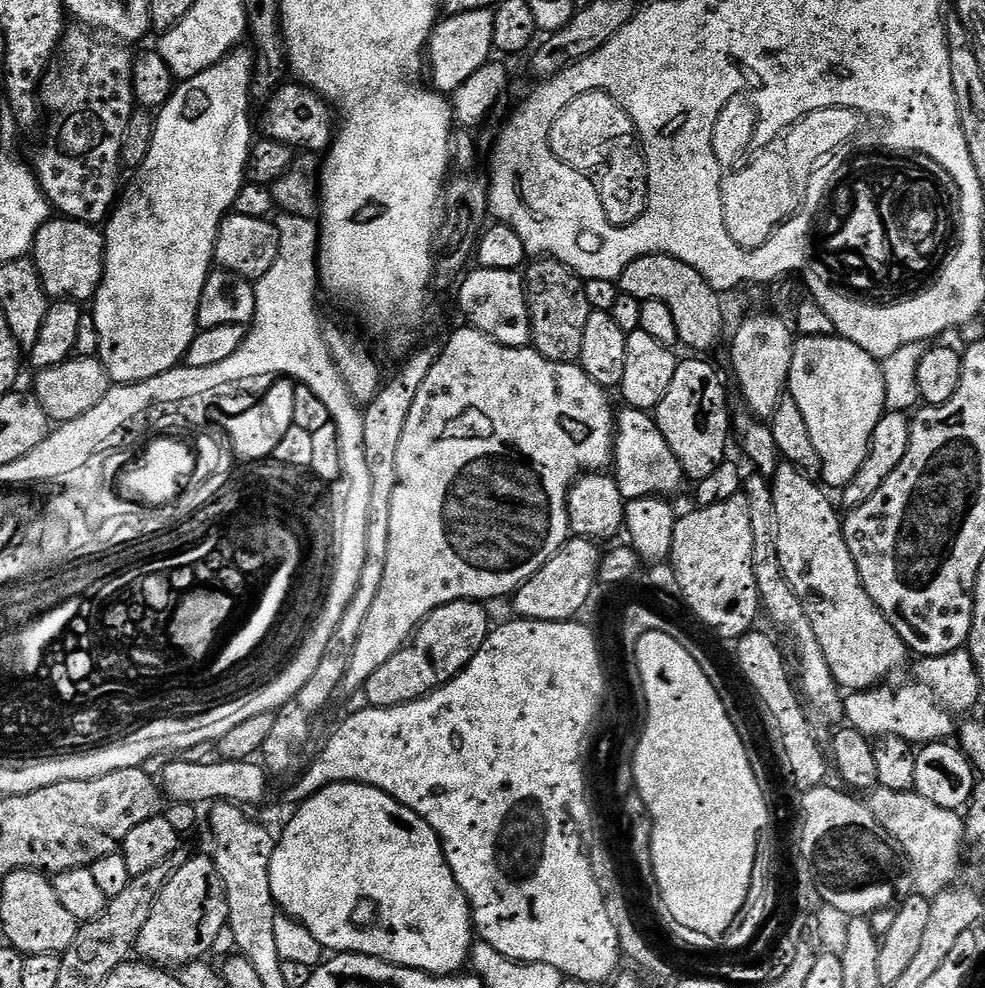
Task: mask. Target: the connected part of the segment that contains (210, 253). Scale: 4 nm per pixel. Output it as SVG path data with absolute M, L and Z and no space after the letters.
M237 46L228 55L222 57L218 63L202 70L202 74L194 74L194 78L181 80L173 87L171 96L168 97L159 109L152 129L152 141L148 147L146 158L139 168L135 169L132 181L127 181L126 187L119 193L118 199L106 221L104 234L104 277L100 289L94 297L94 315L98 326L100 350L98 359L104 363L108 372L108 379L113 385L140 384L143 380L154 378L158 374L166 374L171 368L177 367L183 361L190 342L196 336L198 325L198 302L202 298L202 286L206 286L206 278L214 268L216 254L216 235L220 229L220 222L232 212L234 198L238 198L238 190L246 183L244 167L248 161L248 152L254 143L252 136L252 120L248 117L248 92L253 91L252 86L252 57L253 53L247 47Z

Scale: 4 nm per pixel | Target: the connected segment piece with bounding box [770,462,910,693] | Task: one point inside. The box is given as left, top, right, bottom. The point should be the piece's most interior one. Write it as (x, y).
(862, 649)

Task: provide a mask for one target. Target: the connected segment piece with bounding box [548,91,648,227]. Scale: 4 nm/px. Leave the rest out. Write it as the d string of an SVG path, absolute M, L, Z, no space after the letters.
M588 91L570 102L567 112L554 118L548 139L552 151L562 154L565 164L572 169L591 172L608 165L613 176L609 182L599 183L599 198L606 218L616 227L624 227L637 221L648 205L648 168L644 151L628 112L608 94L602 91Z

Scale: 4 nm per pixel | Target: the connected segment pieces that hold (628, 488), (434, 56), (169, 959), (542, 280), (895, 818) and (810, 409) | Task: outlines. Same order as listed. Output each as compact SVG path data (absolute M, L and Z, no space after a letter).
M625 407L623 411L616 416L614 437L614 475L622 498L625 502L647 496L672 498L686 484L682 466L678 458L674 458L674 450L670 450L655 419L645 409Z
M493 9L466 10L445 15L433 28L426 49L426 68L429 73L432 71L431 87L441 94L456 92L472 74L493 59L493 42Z
M189 855L187 862L162 886L162 894L158 894L158 902L154 902L154 910L150 910L150 919L142 926L142 934L136 940L135 955L141 961L165 970L175 969L181 964L189 964L195 960L204 960L207 952L216 944L220 935L225 935L228 926L228 903L226 890L222 886L222 878L218 878L216 864L211 855Z
M551 258L533 259L527 265L523 277L532 323L531 347L550 362L577 363L582 354L582 337L586 331L586 322L593 312L589 300L586 299L584 281L574 270Z
M879 786L867 793L866 803L878 826L882 826L904 852L911 883L914 888L916 884L915 891L919 895L931 898L957 883L960 855L966 852L964 816L959 811L934 806L934 802L922 798L915 790L903 792Z
M839 334L800 336L796 341L796 349L792 353L794 362L790 362L787 395L792 396L794 402L798 402L798 410L802 410L802 415L806 417L806 427L810 429L810 439L814 441L814 450L818 450L820 459L819 479L829 489L843 490L850 482L850 478L858 474L858 470L862 468L862 462L866 462L874 426L878 426L880 417L886 411L884 406L886 386L882 382L881 361L875 356L866 354L862 346L854 346L854 342L850 342Z

